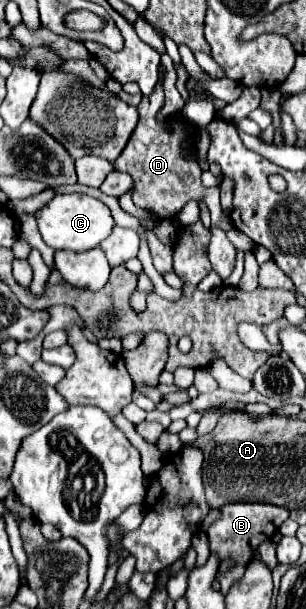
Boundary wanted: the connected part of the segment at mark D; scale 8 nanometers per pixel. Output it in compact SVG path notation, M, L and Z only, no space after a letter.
M159 66L159 80L155 84L155 90L149 96L143 96L143 100L139 104L139 124L137 124L135 132L131 134L131 140L127 142L127 146L121 152L119 160L115 160L113 170L127 172L127 174L133 176L135 188L133 188L131 198L133 198L135 206L153 210L161 218L171 218L189 200L205 200L209 210L211 210L213 226L217 226L217 228L221 228L225 232L231 230L233 224L229 220L229 214L225 214L221 204L219 204L219 192L207 192L207 188L201 184L197 160L187 158L183 154L183 148L181 148L185 138L193 140L193 144L195 144L195 140L199 136L199 126L195 126L191 120L183 118L181 114L169 116L165 120L159 120L157 112L161 110L163 102L165 102L163 68Z

